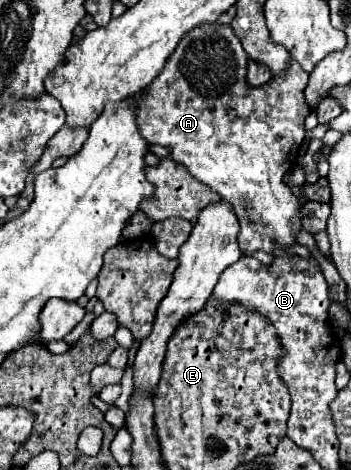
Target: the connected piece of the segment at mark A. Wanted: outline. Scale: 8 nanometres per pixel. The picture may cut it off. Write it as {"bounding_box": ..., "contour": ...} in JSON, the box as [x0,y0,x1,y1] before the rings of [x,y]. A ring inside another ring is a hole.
{"bounding_box":[137,23,309,259],"contour":[[[211,23],[195,27],[181,39],[161,75],[147,87],[147,95],[137,99],[137,123],[141,135],[149,143],[169,147],[171,157],[177,163],[185,165],[199,181],[209,183],[209,187],[221,195],[221,201],[233,205],[241,227],[237,241],[243,255],[265,251],[273,257],[291,259],[293,253],[289,253],[287,247],[297,243],[301,231],[301,205],[283,177],[295,165],[297,151],[305,139],[303,123],[309,115],[309,107],[305,107],[303,89],[309,75],[291,59],[289,75],[285,75],[285,79],[271,79],[261,87],[249,87],[245,83],[245,67],[247,55],[229,25]]]}

